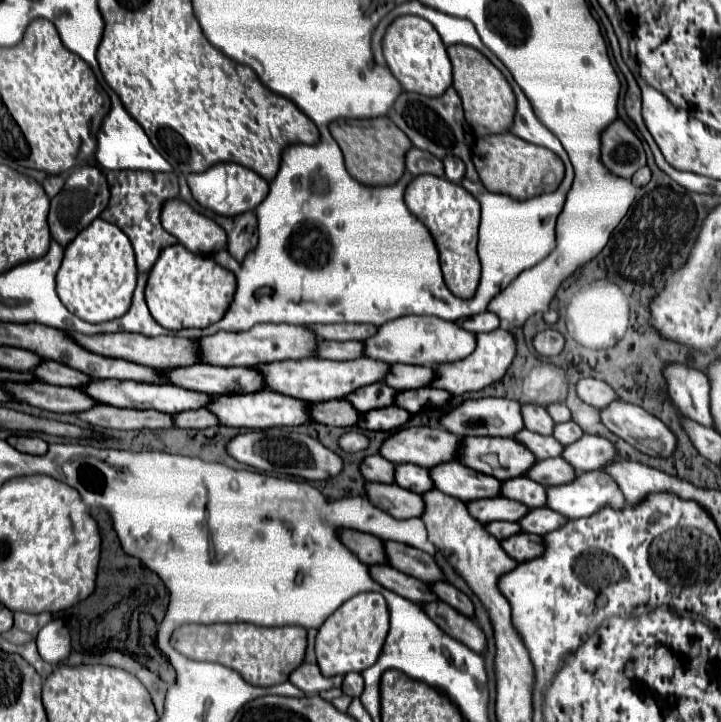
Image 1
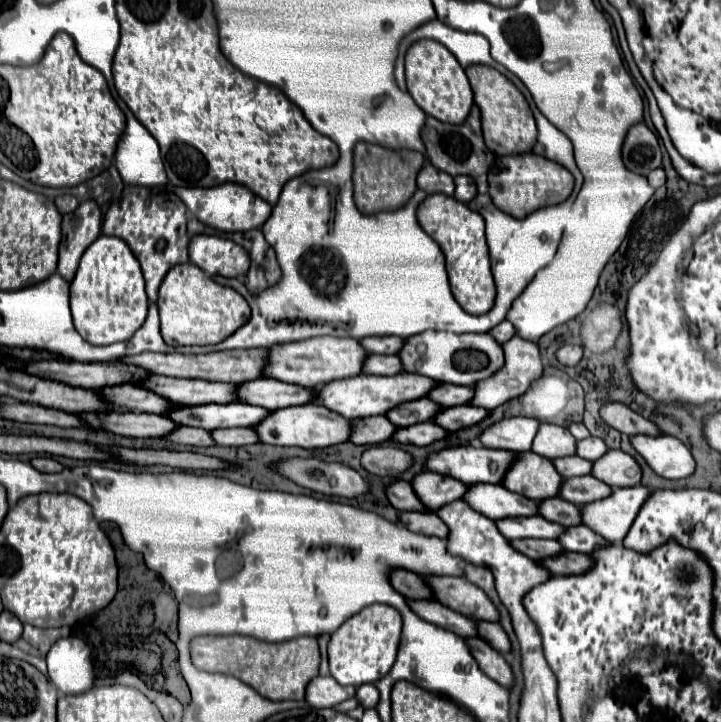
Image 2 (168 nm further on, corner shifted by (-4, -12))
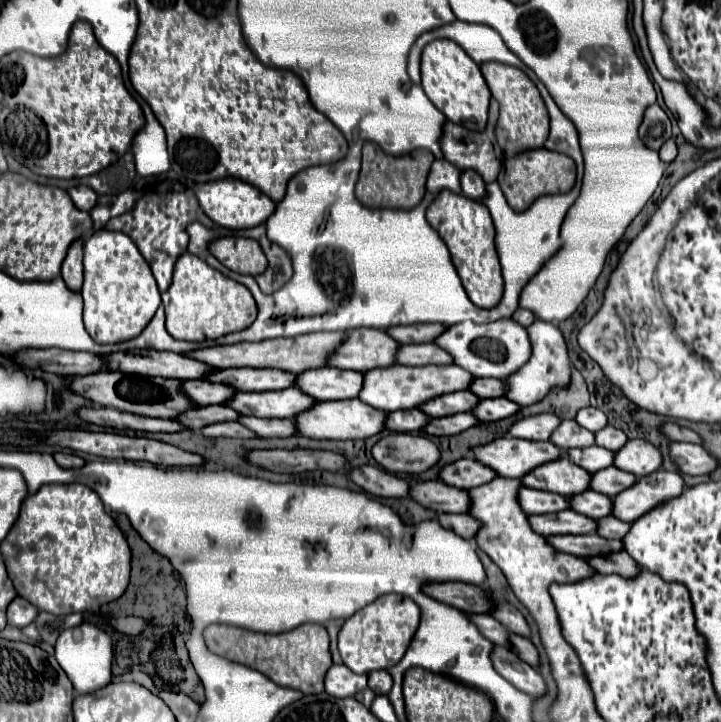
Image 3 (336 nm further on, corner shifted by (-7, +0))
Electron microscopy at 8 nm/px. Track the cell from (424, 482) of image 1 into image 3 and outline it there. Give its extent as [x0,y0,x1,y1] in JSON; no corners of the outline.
[438,458,496,490]

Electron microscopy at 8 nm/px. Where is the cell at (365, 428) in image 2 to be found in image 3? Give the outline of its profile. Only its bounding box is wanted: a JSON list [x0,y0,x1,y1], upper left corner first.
[384,408,428,432]

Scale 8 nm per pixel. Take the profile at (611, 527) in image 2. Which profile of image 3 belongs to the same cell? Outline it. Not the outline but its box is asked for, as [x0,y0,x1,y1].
[612,470,684,522]

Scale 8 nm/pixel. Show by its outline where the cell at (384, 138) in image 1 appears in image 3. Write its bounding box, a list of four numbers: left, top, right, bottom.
[356,142,434,208]

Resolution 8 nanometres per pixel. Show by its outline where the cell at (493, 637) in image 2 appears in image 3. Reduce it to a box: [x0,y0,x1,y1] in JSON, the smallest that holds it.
[510,634,538,666]

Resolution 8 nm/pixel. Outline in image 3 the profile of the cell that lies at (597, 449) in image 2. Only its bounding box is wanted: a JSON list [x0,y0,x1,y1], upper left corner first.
[594,426,628,452]

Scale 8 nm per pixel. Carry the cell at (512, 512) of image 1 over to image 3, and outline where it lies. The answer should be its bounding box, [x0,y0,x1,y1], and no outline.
[528,510,596,536]

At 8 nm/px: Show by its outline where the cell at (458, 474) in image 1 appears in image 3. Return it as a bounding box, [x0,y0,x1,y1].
[518,486,570,514]

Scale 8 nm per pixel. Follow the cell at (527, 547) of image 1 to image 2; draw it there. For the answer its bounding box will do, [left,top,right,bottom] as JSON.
[541,552,593,576]

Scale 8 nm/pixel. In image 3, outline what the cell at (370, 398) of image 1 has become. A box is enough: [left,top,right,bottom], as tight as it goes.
[418,392,478,418]

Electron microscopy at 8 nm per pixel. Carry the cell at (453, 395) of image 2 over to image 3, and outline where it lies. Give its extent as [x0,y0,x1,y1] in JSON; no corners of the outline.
[470,378,504,398]

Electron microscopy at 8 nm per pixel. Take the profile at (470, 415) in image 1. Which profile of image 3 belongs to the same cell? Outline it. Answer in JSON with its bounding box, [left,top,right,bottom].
[508,412,560,440]

